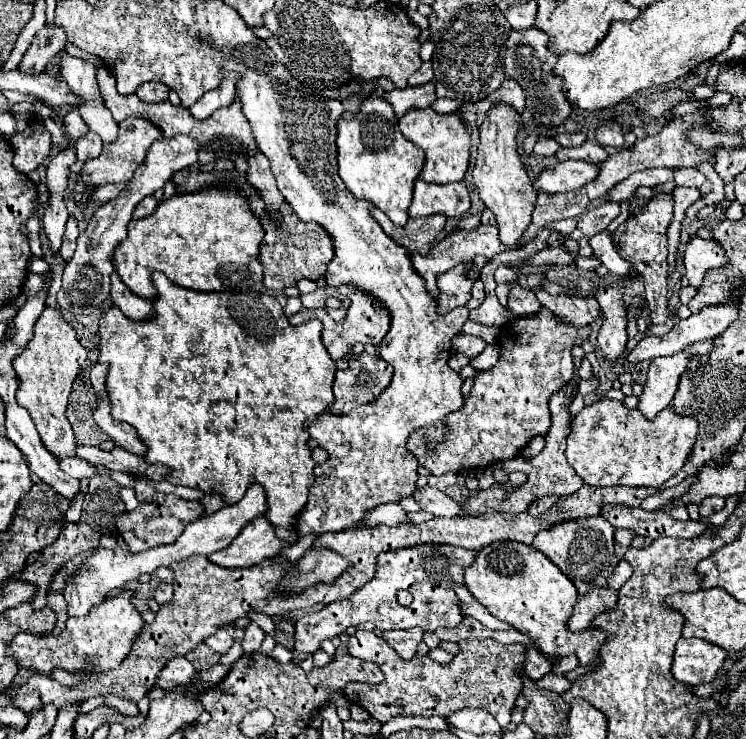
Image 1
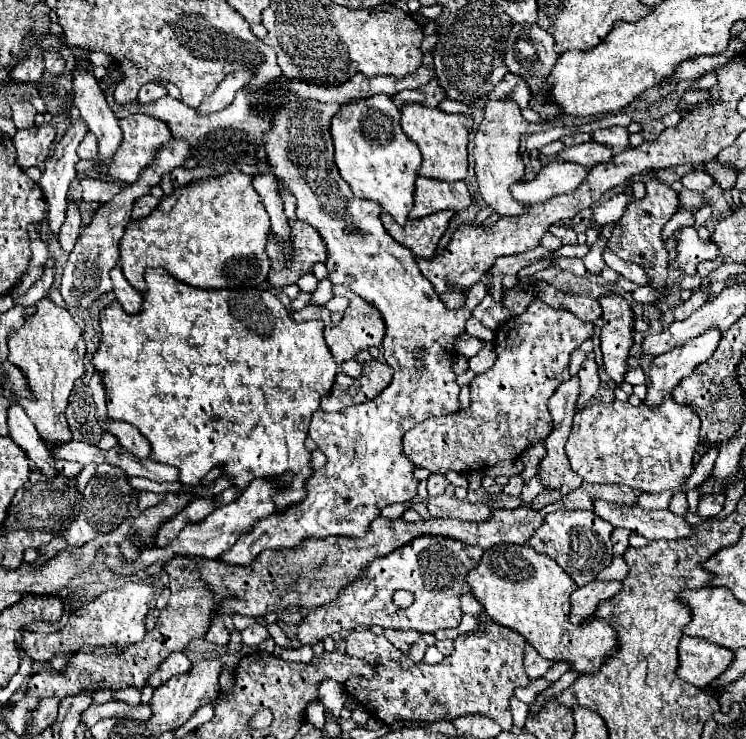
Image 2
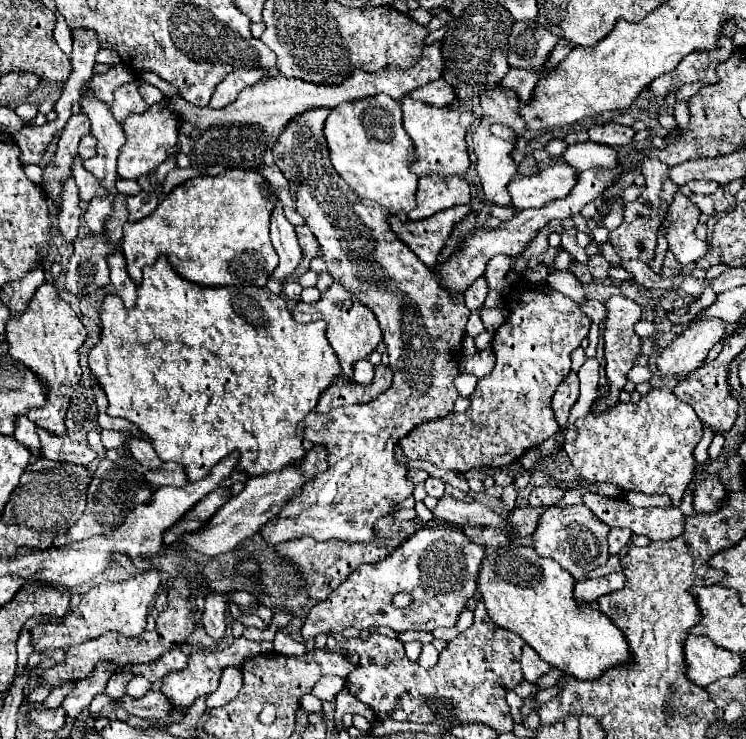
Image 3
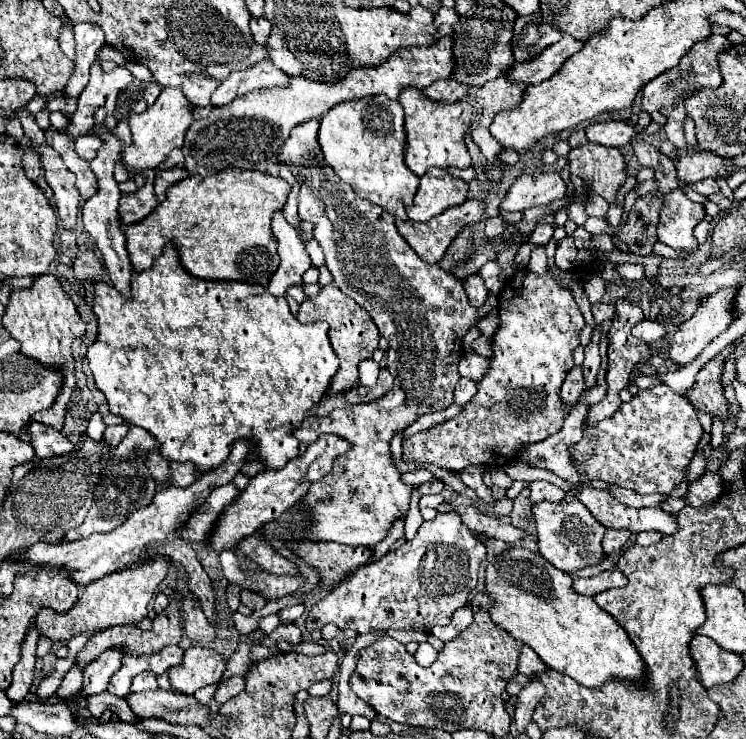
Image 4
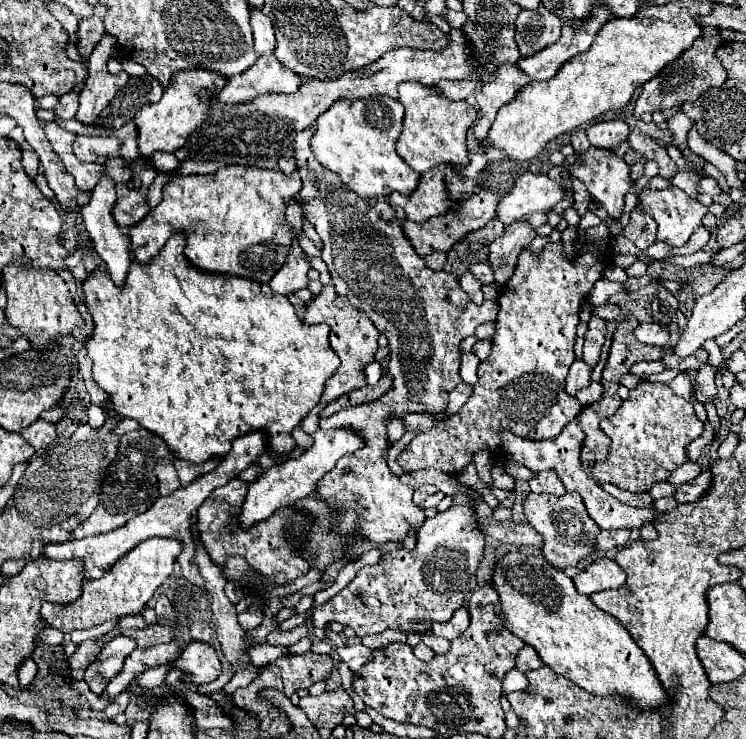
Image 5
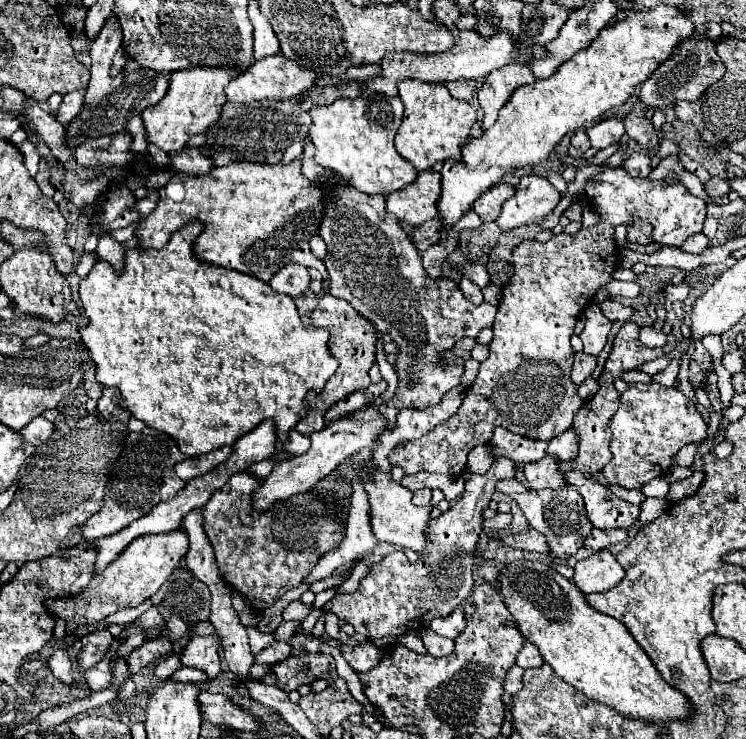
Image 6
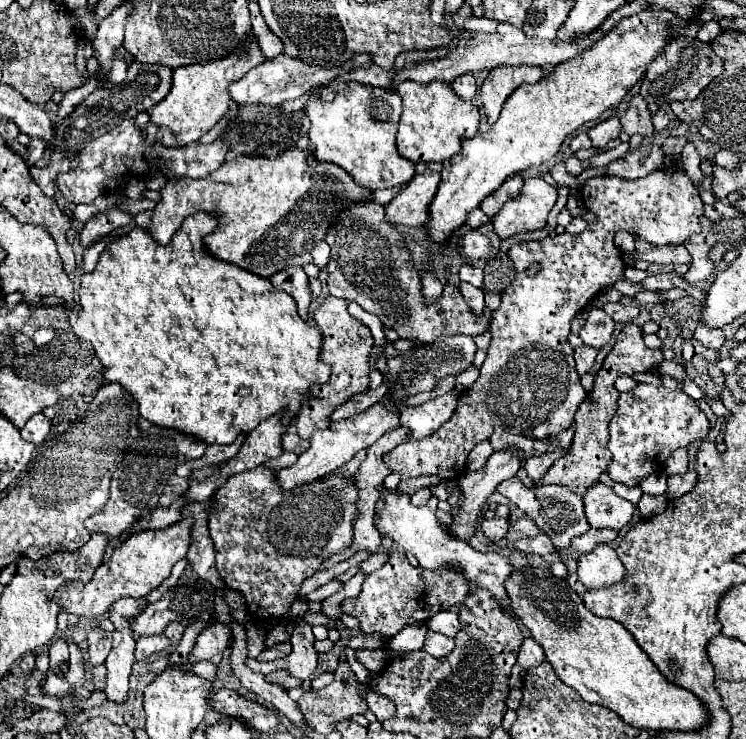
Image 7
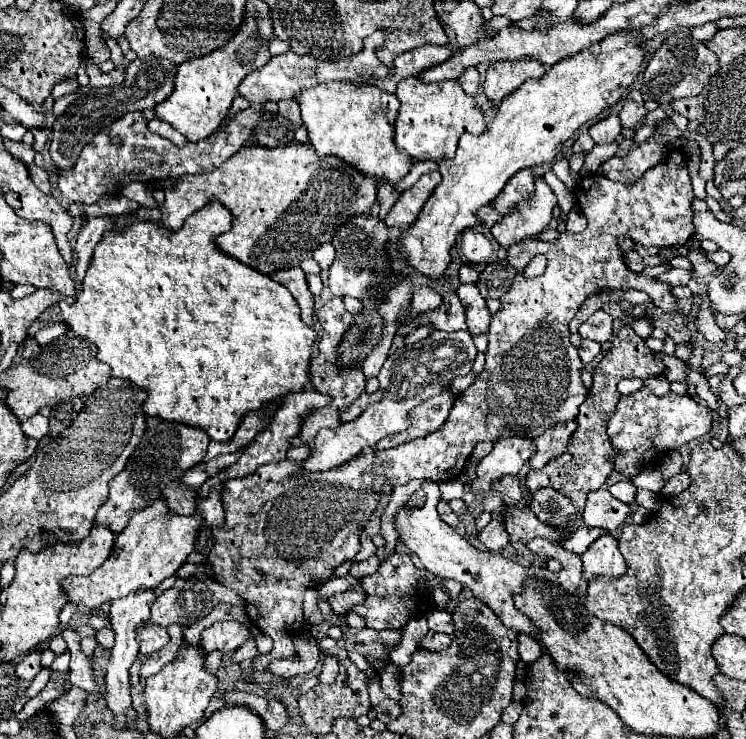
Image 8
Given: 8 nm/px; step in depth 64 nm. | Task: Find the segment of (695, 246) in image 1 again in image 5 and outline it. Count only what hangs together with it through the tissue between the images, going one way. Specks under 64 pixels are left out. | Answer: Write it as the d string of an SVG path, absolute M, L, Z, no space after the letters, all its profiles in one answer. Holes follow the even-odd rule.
M676 186L666 190L644 188L638 204L658 222L658 240L672 246L684 246L708 214L704 204L690 198Z

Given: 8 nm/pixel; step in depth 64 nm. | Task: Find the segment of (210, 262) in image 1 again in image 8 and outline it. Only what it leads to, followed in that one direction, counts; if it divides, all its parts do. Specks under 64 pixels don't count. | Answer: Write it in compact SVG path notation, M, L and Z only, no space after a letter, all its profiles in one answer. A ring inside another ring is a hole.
M288 144L284 148L268 150L262 146L244 146L228 158L218 170L210 174L198 174L198 176L182 176L174 182L174 186L164 188L164 204L160 206L160 224L166 230L178 230L186 216L194 214L196 210L204 208L212 198L222 202L234 222L230 232L224 232L216 238L216 246L238 262L244 262L246 266L262 272L272 274L274 270L300 266L302 260L310 258L310 250L318 248L318 230L314 228L338 228L346 220L350 220L354 214L364 214L372 208L376 200L376 182L372 178L364 178L358 170L348 166L346 162L338 160L336 156L316 156L314 148L310 144Z

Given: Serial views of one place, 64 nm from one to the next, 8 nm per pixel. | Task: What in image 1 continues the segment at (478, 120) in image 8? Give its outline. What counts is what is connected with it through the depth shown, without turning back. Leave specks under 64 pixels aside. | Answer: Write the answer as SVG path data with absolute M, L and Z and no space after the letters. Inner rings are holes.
M432 108L410 110L400 118L400 132L426 154L426 164L420 178L432 184L450 184L464 180L470 160L470 126L458 114L438 114Z

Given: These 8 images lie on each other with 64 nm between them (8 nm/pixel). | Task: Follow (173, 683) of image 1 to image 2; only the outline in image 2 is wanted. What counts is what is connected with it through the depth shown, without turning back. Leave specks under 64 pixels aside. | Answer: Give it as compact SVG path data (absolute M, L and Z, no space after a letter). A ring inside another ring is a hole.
M182 652L170 654L170 658L164 660L164 662L160 664L160 668L150 676L150 684L152 684L152 688L158 688L158 686L162 686L168 678L190 672L190 668L192 668L192 662L186 658L186 654L182 654Z

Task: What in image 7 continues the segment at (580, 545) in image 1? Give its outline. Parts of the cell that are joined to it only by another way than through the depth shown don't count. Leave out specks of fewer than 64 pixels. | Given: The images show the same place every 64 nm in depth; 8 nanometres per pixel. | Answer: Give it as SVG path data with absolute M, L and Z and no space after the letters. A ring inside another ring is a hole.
M510 478L504 480L498 488L496 488L502 496L506 496L508 500L512 500L520 510L524 510L534 524L550 536L552 544L558 550L566 550L572 546L572 538L582 536L588 532L588 522L584 516L584 502L578 494L574 494L572 490L566 490L566 486L561 485L545 485L537 488L526 488L518 478Z

